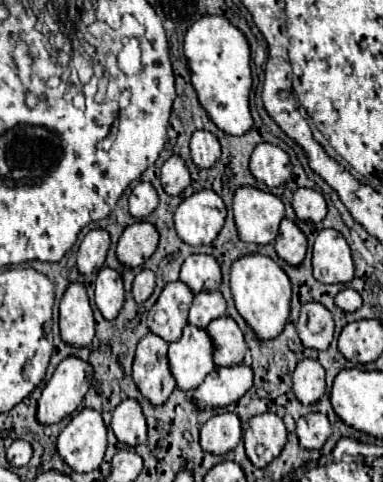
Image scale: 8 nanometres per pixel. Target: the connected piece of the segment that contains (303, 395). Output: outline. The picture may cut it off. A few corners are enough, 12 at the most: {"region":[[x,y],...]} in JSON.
{"region":[[303,359],[293,371],[293,391],[301,403],[325,393],[325,369]]}

